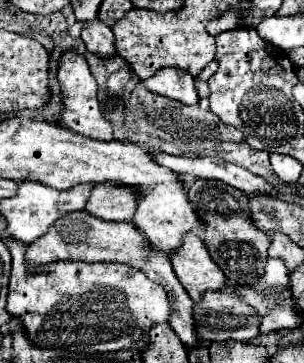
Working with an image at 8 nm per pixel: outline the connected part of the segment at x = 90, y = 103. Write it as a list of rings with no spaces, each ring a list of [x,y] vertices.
[[[65,51],[59,61],[59,83],[63,89],[63,103],[65,103],[61,125],[75,133],[81,133],[81,135],[87,135],[93,139],[101,139],[101,141],[109,141],[113,135],[113,129],[111,129],[111,123],[105,119],[105,115],[99,109],[97,81],[91,75],[85,57],[81,57],[73,51]]]

